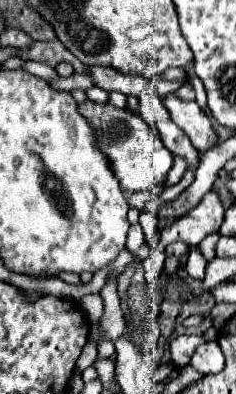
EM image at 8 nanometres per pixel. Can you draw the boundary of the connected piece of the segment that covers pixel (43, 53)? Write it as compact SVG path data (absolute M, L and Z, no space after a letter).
M55 40L55 42L37 42L37 44L31 46L31 50L23 48L19 56L25 58L25 60L45 62L49 66L57 66L59 62L69 62L69 64L73 64L77 74L87 74L89 72L89 66L81 64L81 60L77 60L59 40Z

